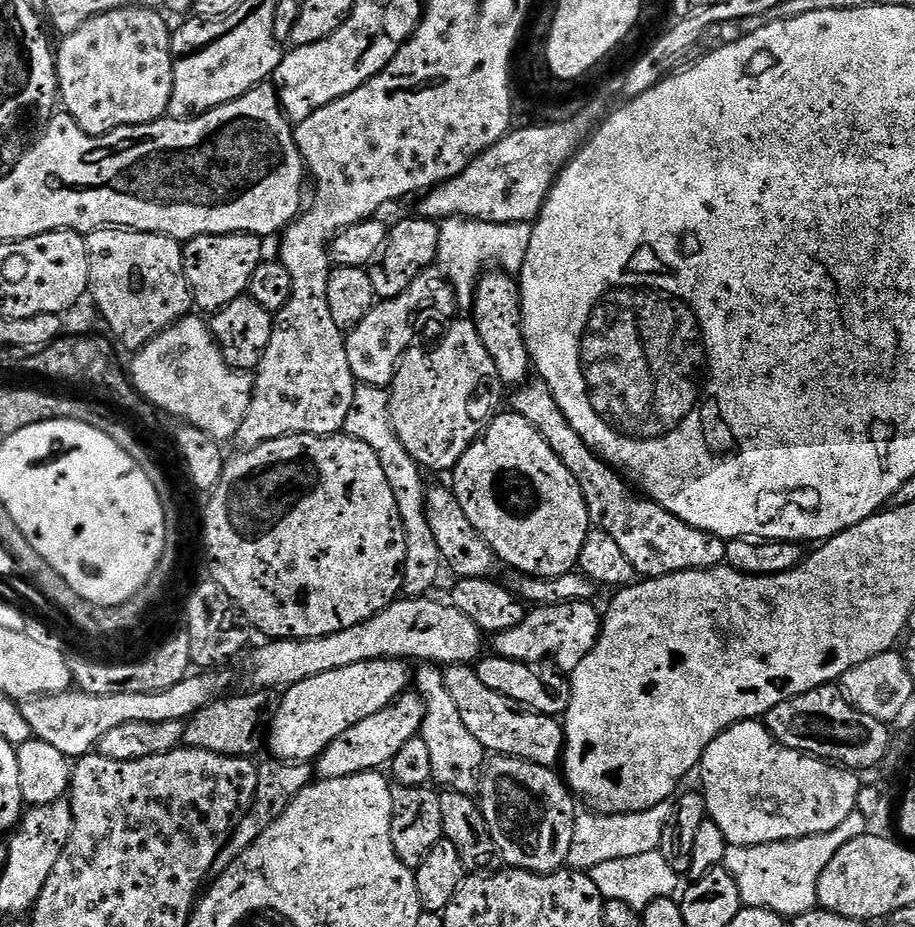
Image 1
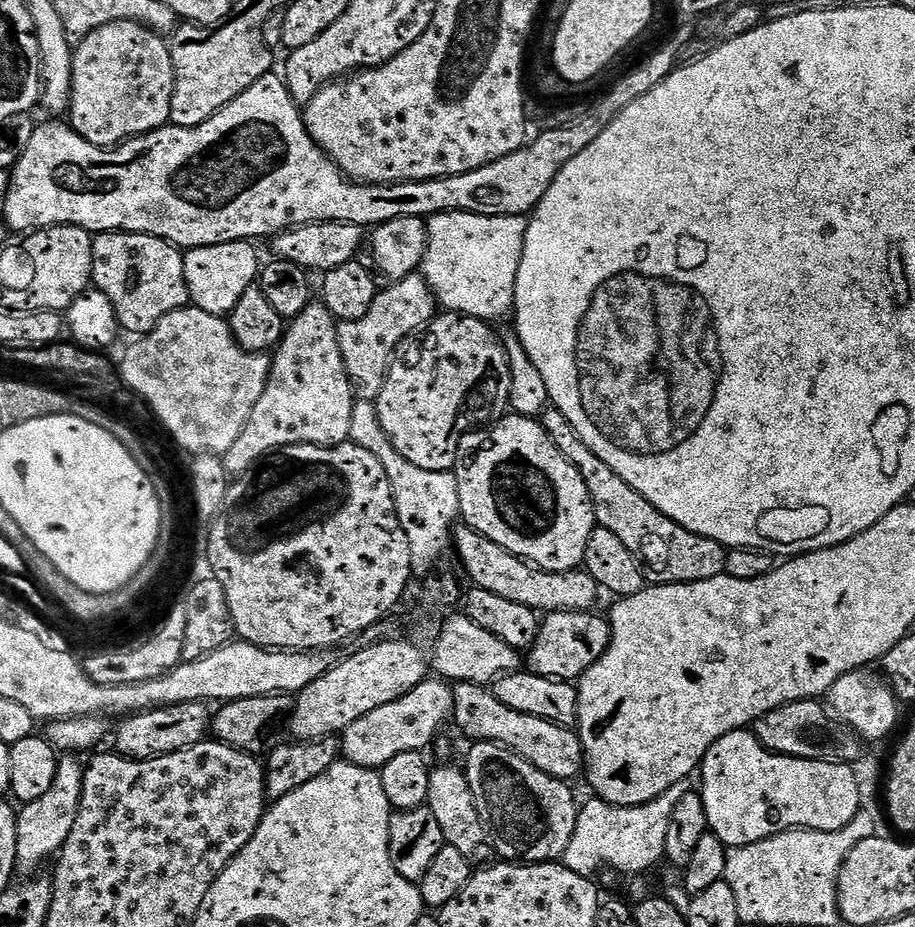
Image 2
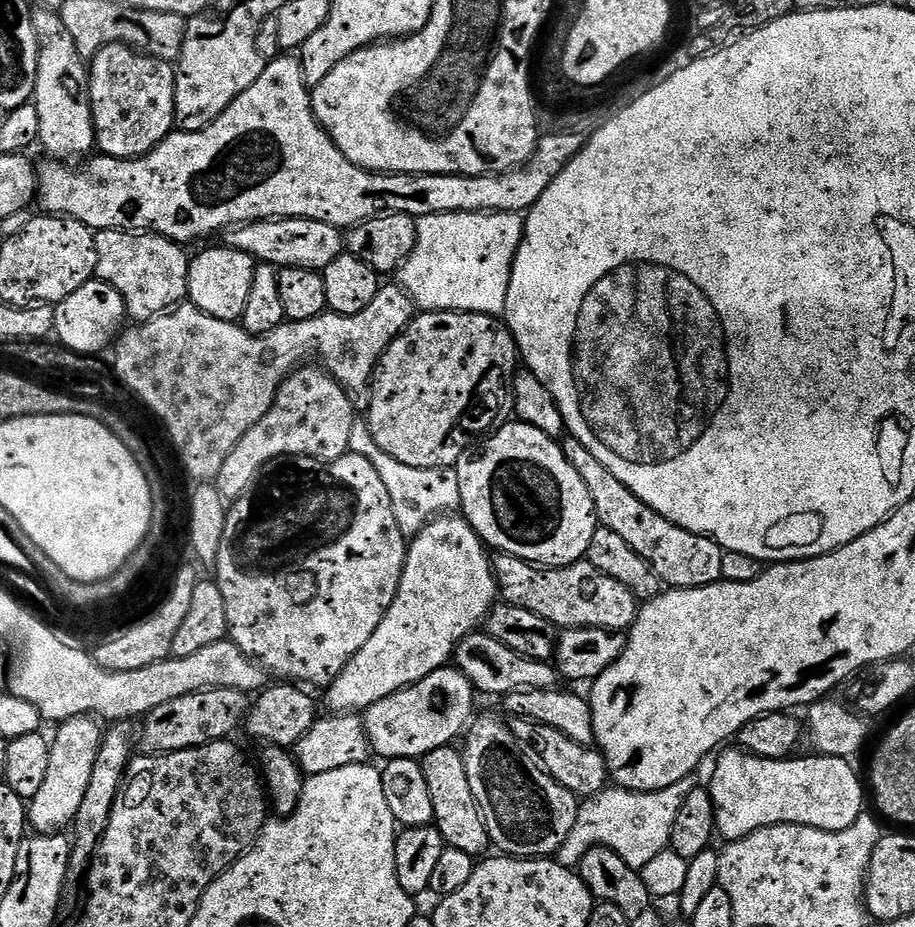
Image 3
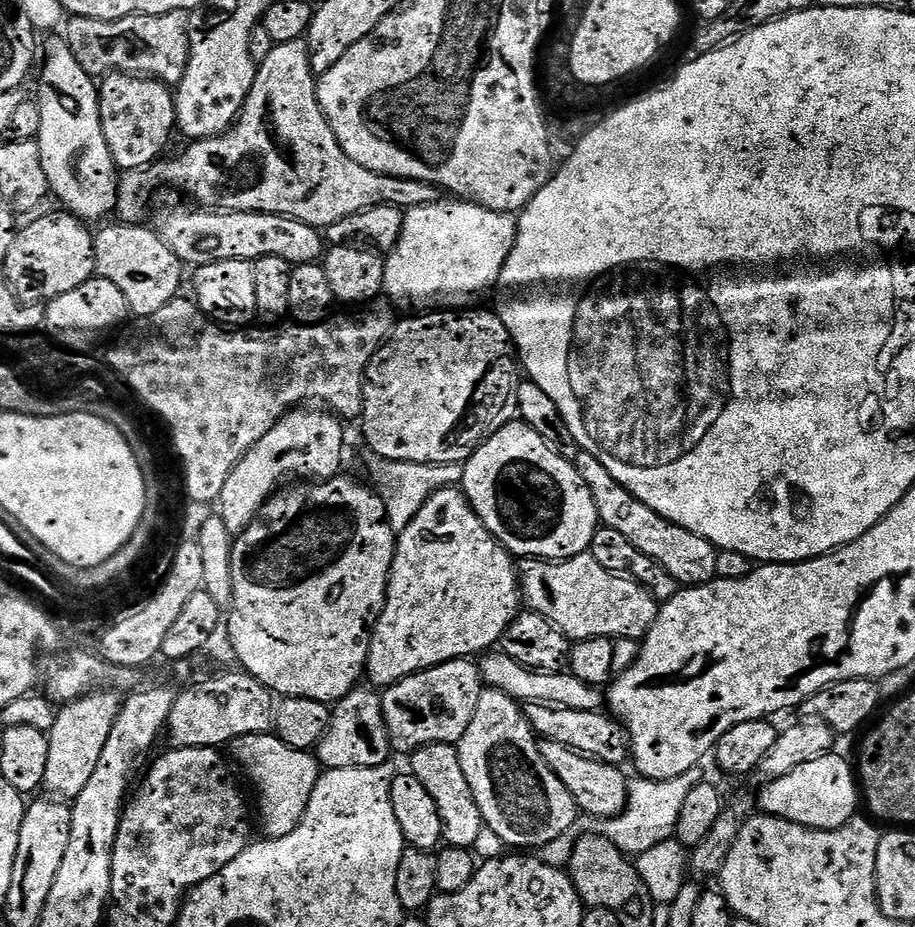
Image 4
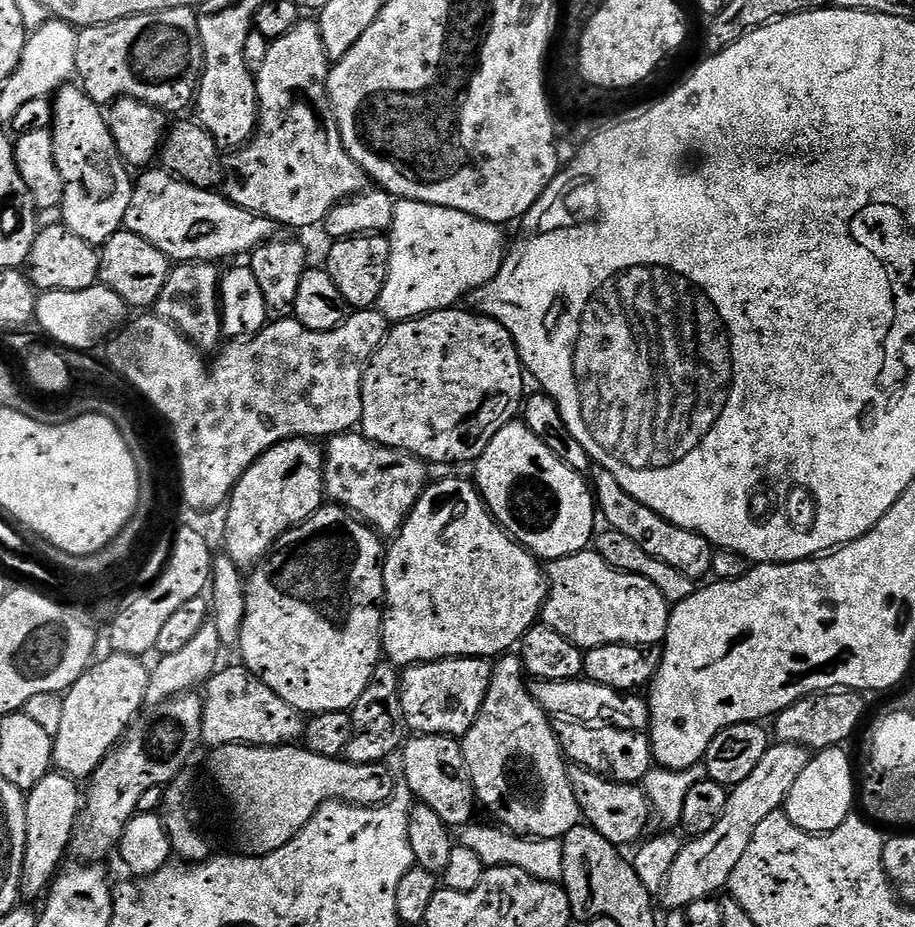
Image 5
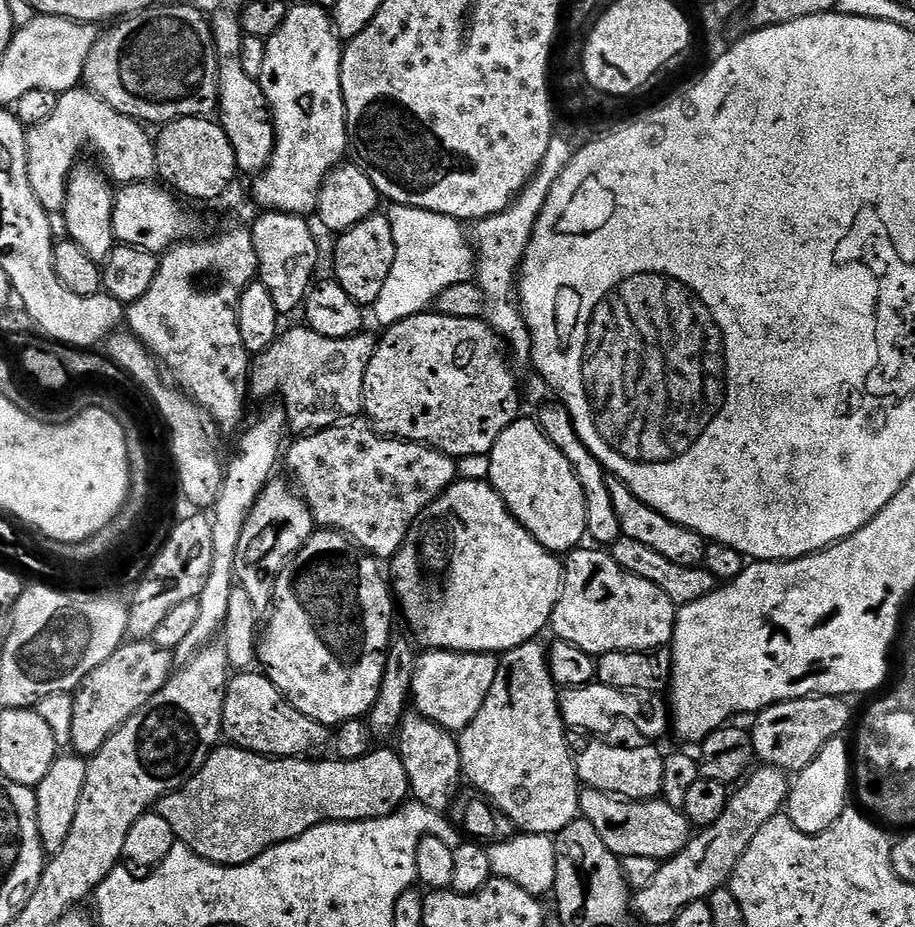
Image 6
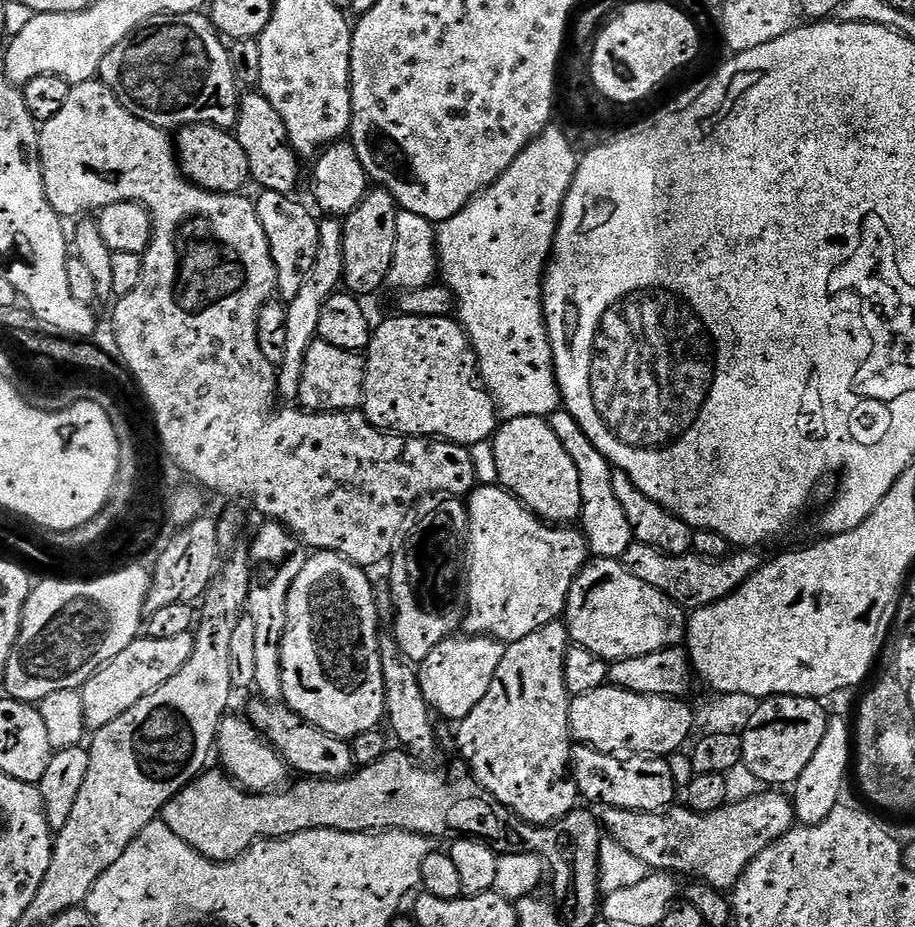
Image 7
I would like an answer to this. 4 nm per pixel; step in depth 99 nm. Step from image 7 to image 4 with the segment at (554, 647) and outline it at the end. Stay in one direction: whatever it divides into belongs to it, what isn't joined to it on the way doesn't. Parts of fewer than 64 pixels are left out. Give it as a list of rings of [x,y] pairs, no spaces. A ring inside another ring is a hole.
[[[485,687],[481,691],[478,710],[474,710],[474,718],[470,726],[466,726],[466,734],[462,734],[458,747],[462,771],[466,773],[466,782],[470,782],[470,790],[474,790],[478,810],[482,810],[484,826],[494,830],[504,846],[512,850],[541,850],[574,828],[578,809],[570,790],[566,790],[566,786],[558,782],[558,774],[546,766],[538,737],[524,717],[523,707],[502,690]]]

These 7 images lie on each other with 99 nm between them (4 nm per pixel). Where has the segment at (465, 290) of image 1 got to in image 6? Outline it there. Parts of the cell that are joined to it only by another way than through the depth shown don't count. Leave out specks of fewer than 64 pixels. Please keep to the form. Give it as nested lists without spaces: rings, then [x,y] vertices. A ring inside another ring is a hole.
[[[392,204],[389,209],[386,215],[390,230],[394,230],[394,266],[390,266],[390,278],[386,278],[386,286],[382,286],[382,294],[378,294],[378,302],[374,306],[376,320],[384,324],[383,326],[391,326],[411,316],[417,316],[419,312],[429,311],[435,305],[438,294],[442,294],[442,290],[450,290],[450,286],[468,284],[473,279],[476,267],[470,236],[461,221],[446,214],[405,204]]]

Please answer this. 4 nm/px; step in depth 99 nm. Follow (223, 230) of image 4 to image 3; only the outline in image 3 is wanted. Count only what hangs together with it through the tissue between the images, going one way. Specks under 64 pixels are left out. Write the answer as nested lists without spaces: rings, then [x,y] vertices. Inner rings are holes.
[[[306,218],[256,220],[252,224],[227,229],[222,239],[227,247],[250,254],[261,264],[273,264],[278,269],[302,266],[318,273],[323,273],[324,268],[330,266],[330,262],[334,262],[334,258],[338,258],[346,248],[346,236],[341,229]]]

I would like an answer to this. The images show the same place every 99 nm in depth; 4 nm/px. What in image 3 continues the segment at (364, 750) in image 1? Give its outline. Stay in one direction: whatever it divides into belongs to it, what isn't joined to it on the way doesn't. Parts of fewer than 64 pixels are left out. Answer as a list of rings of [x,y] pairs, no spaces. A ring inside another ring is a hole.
[[[445,666],[434,670],[434,674],[422,678],[422,682],[398,690],[398,694],[390,694],[390,698],[382,698],[382,702],[374,702],[374,706],[370,706],[362,716],[364,729],[368,735],[368,741],[372,744],[373,753],[377,757],[384,756],[385,761],[398,758],[414,760],[430,754],[430,750],[449,747],[456,742],[456,739],[458,739],[457,741],[461,739],[462,733],[469,727],[470,721],[473,719],[472,696],[474,697],[472,684],[460,673],[459,668]]]

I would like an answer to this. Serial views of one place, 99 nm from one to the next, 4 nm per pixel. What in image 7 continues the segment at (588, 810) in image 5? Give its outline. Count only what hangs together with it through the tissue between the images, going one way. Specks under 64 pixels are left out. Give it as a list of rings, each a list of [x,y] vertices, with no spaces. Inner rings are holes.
[[[760,791],[764,792],[748,796],[737,804],[729,802],[713,812],[693,812],[687,806],[673,806],[665,812],[604,808],[602,828],[610,839],[642,858],[650,870],[673,874],[693,872],[696,875],[693,877],[718,889],[732,890],[750,862],[797,823],[795,803],[780,793],[783,791]]]

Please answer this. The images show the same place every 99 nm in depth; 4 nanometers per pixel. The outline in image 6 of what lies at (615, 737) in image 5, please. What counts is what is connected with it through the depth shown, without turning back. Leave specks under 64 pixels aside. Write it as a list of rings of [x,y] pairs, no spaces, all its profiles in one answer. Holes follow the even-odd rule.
[[[573,731],[570,747],[576,761],[576,779],[585,788],[602,790],[625,800],[655,800],[663,790],[665,753],[652,748],[651,743],[641,743],[641,748],[623,748],[620,744],[607,744],[607,739]]]

